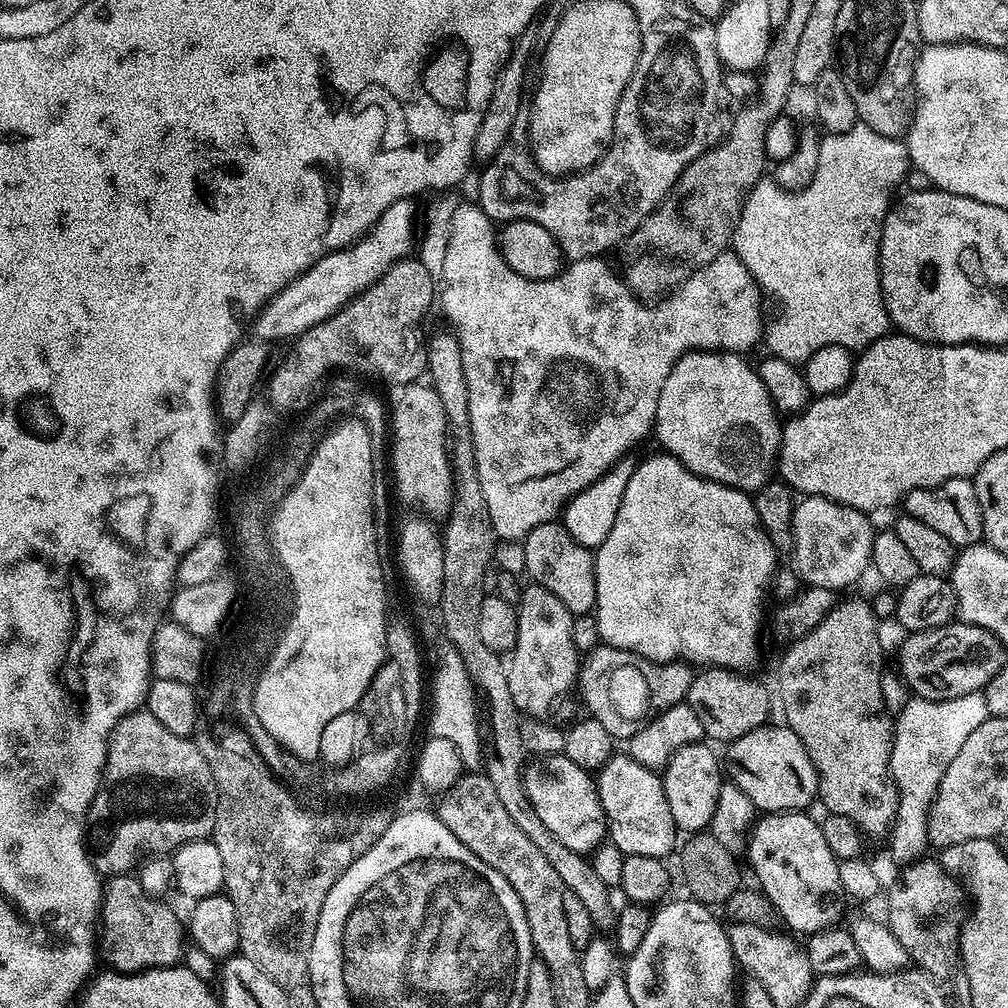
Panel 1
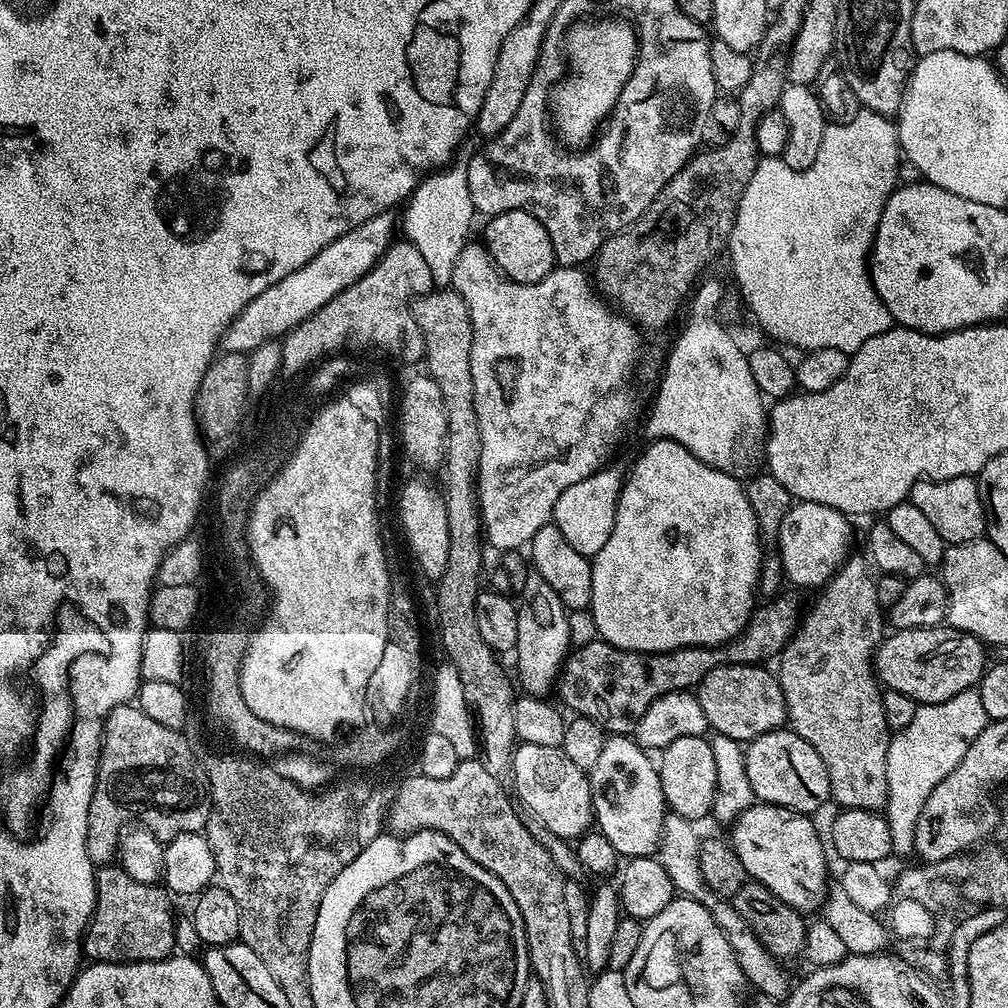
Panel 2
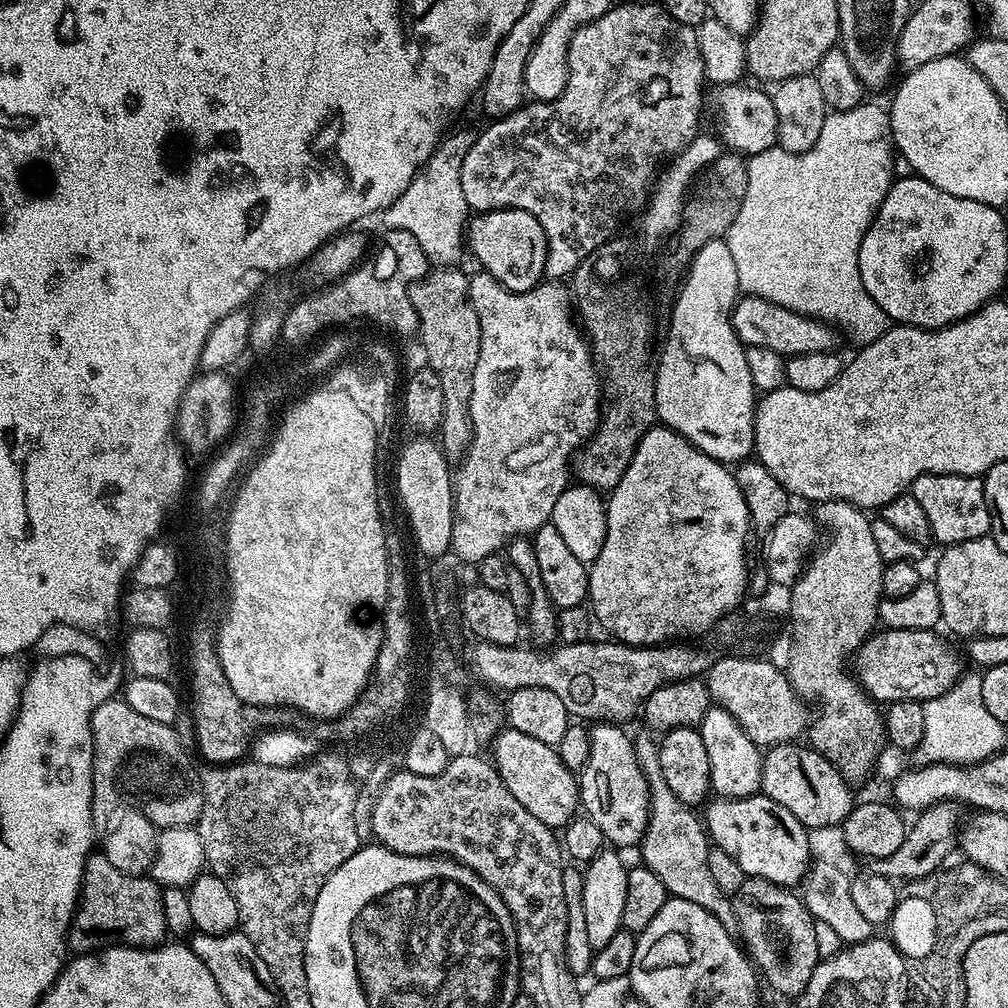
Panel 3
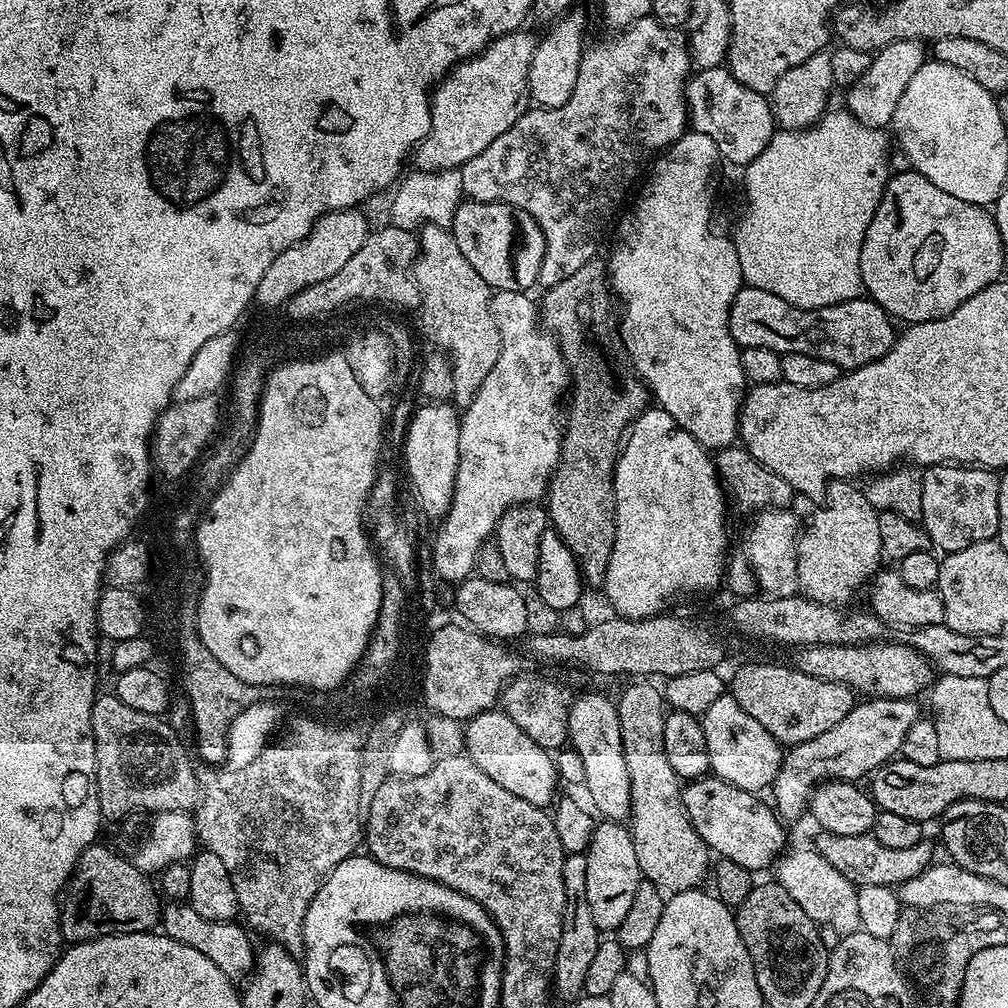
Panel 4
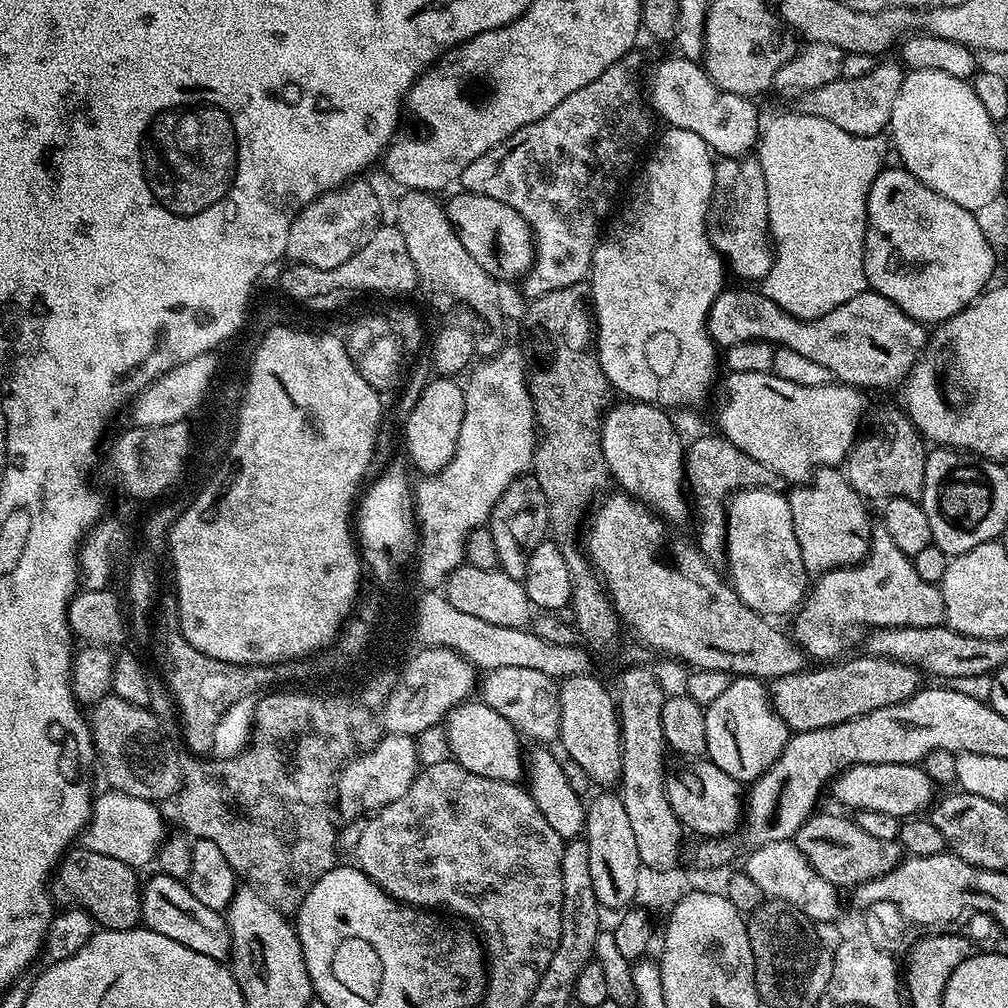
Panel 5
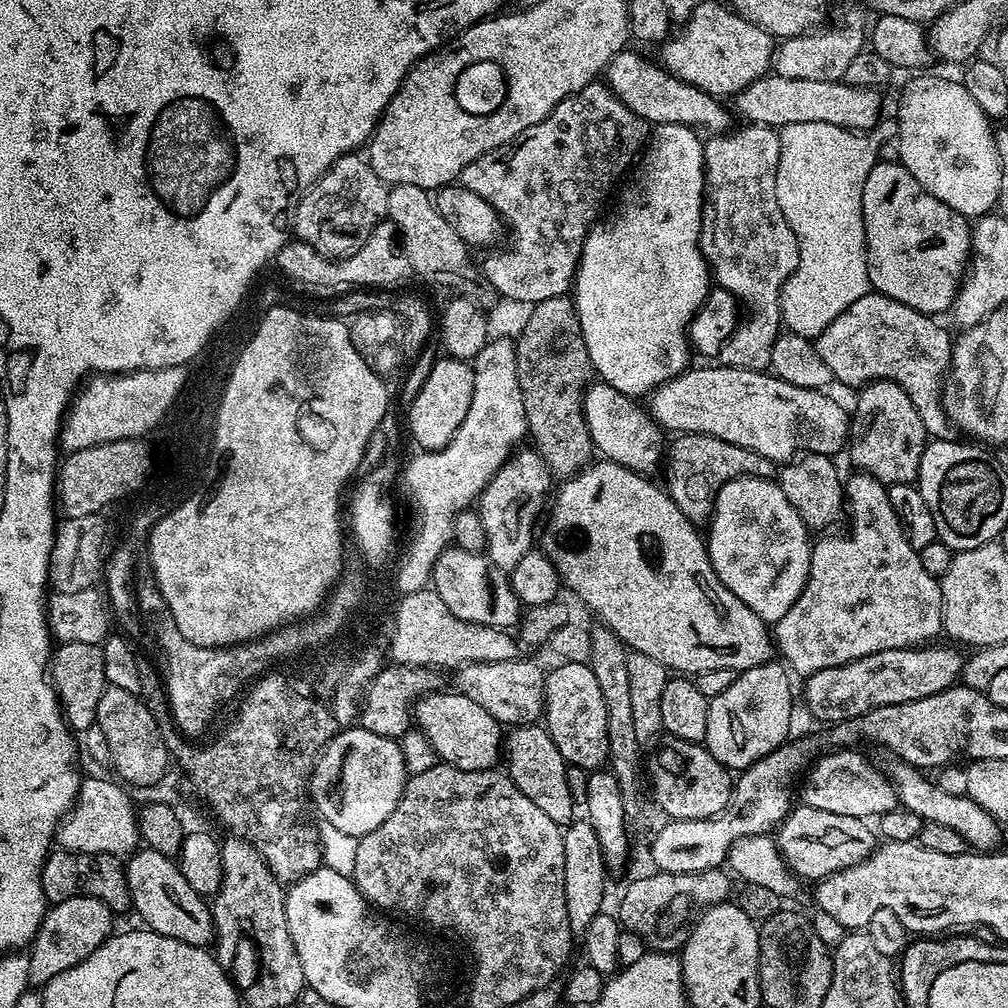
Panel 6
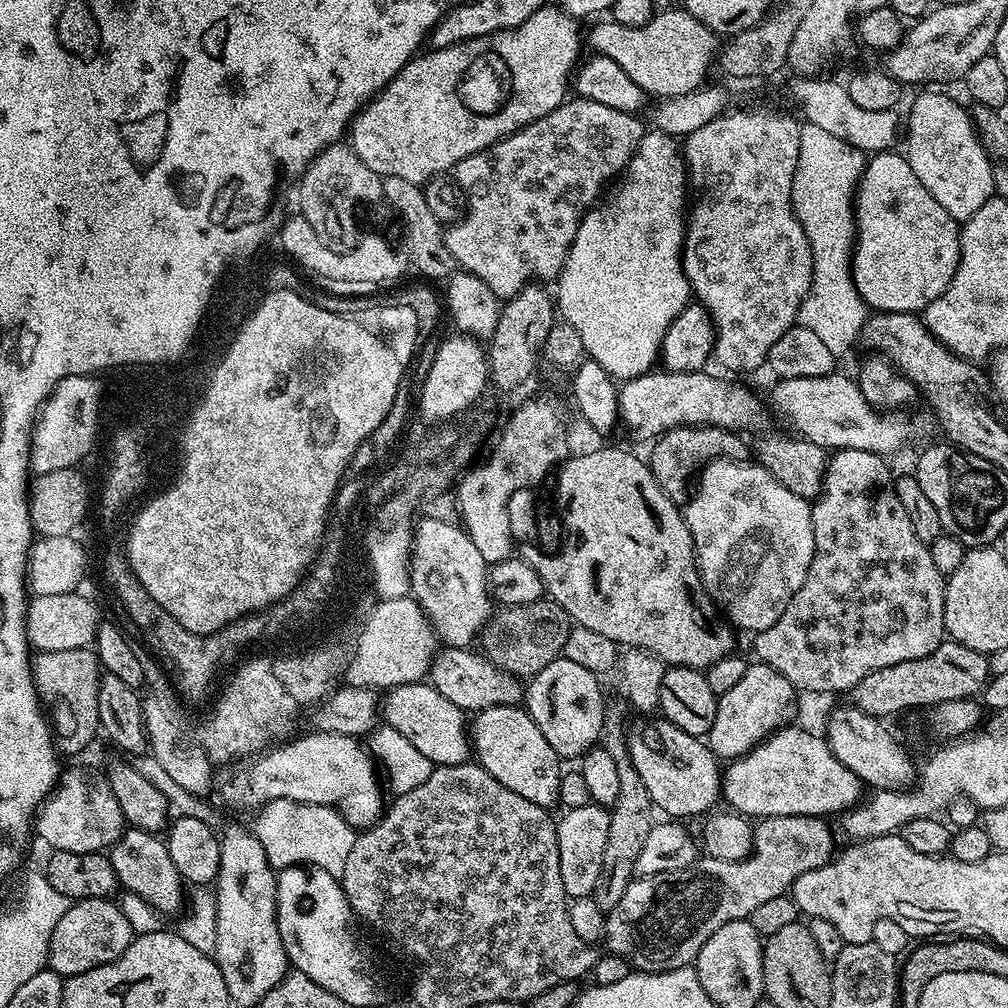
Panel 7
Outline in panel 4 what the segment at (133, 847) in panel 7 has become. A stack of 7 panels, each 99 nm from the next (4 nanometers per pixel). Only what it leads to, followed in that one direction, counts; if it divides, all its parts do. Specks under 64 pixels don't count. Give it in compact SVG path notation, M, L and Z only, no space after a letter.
M168 902L162 908L162 932L174 942L190 946L198 950L198 954L206 954L206 958L234 982L243 981L255 969L258 952L256 948L252 949L249 929L243 923L214 922L202 918L202 914L187 903Z

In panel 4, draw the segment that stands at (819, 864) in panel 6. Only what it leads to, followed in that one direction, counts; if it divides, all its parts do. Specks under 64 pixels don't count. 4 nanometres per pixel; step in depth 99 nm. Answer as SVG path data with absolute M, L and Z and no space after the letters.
M821 831L814 841L817 852L838 870L851 884L873 884L887 888L905 884L910 878L922 874L933 863L932 848L927 842L921 842L909 848L891 848L882 846L878 841L867 836L839 836L833 832Z

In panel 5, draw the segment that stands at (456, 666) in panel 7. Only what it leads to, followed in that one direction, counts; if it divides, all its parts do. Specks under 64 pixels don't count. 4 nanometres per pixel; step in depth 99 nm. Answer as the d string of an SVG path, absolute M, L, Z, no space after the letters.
M502 666L488 672L478 688L479 699L490 710L502 714L510 726L519 732L521 737L528 736L532 742L552 742L560 735L560 684L551 676L542 674L542 670L521 670L519 666Z

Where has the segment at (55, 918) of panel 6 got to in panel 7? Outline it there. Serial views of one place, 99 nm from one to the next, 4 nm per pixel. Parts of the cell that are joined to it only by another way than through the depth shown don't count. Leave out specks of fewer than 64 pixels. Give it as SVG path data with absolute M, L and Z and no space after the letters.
M82 899L71 903L54 926L47 950L47 967L63 978L77 976L120 957L136 937L129 919L113 899Z

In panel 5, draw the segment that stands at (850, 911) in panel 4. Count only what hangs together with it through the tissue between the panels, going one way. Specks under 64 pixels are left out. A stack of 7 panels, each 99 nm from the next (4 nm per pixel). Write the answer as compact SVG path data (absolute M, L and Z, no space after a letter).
M770 842L760 848L751 849L747 855L748 861L742 864L743 871L747 872L750 878L754 878L754 882L758 882L765 897L785 900L790 902L790 906L798 906L798 910L802 910L802 914L806 914L808 919L816 924L841 919L841 893L836 885L822 878L822 874L818 874L818 870L810 866L810 862L804 857L802 850L798 850L795 842Z

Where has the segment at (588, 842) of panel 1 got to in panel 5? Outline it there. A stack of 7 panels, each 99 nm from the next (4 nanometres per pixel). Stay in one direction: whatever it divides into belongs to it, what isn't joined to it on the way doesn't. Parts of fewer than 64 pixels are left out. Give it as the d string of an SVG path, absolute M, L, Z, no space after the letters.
M465 702L456 705L446 717L448 733L448 751L451 759L482 778L494 778L498 782L517 783L526 772L526 760L520 756L522 737L519 732L482 702Z

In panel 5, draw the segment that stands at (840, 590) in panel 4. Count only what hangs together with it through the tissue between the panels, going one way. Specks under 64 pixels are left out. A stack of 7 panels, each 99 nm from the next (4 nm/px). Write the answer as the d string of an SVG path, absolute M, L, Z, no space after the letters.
M821 466L812 473L811 480L787 489L790 518L794 518L794 538L798 538L798 546L802 550L804 568L810 574L829 572L835 568L848 568L858 564L868 554L872 543L874 521L868 517L869 505L850 486L847 475L839 467Z

